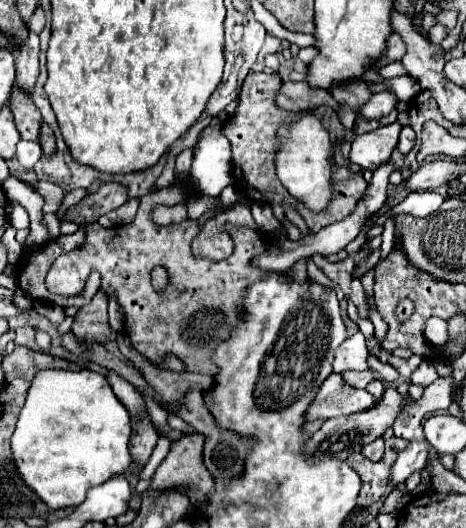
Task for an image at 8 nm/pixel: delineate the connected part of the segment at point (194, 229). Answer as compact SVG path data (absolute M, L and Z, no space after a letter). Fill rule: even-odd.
M173 184L169 188L161 188L157 192L151 192L147 196L141 198L141 206L137 212L137 218L131 224L125 226L115 226L115 228L105 228L101 224L89 224L85 228L85 240L81 246L77 246L71 252L61 254L49 274L47 274L47 290L59 296L75 296L83 290L85 280L89 278L89 274L93 270L97 270L101 274L101 290L109 296L115 296L123 314L125 314L125 332L133 344L133 348L137 352L141 352L151 364L157 364L163 360L163 356L167 352L173 352L175 356L179 356L181 362L185 362L189 372L199 372L199 374L207 374L207 376L217 376L217 364L213 364L213 352L217 348L217 344L229 340L233 328L237 324L241 324L243 320L243 300L245 300L245 290L255 284L257 280L269 278L273 272L265 272L261 268L255 268L251 264L251 260L259 254L263 254L265 250L269 250L269 242L265 242L263 234L255 228L249 226L233 226L229 224L229 236L235 242L235 252L221 262L209 262L209 260L199 260L191 256L191 240L199 234L201 224L197 220L185 220L181 224L167 224L167 226L159 226L153 222L153 210L157 206L175 206L175 204L185 204L189 198L189 194ZM155 266L165 266L169 270L169 278L171 284L163 294L157 294L151 286L151 270Z

